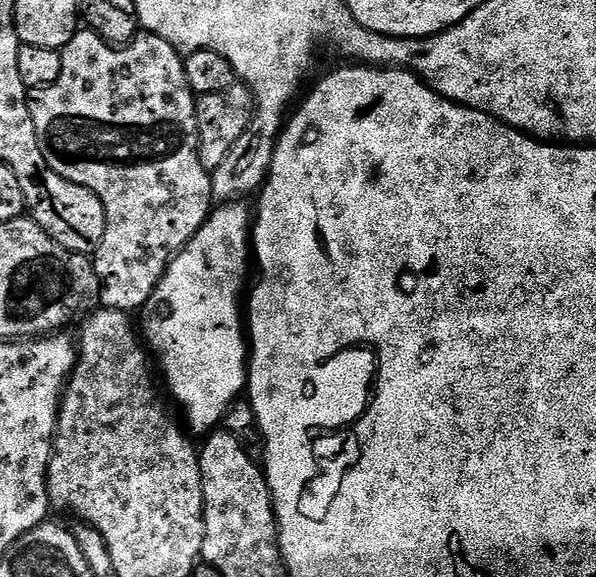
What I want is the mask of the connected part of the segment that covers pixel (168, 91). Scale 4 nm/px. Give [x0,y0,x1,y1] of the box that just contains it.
[28,30,214,314]

